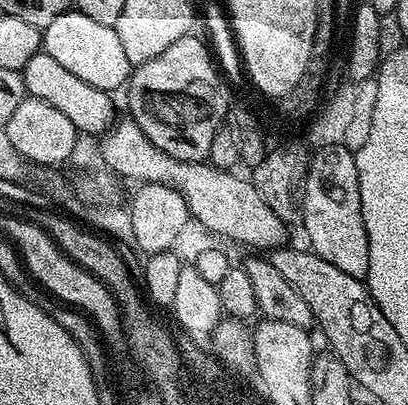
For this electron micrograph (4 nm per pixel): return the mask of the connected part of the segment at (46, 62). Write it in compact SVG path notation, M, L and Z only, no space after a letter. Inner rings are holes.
M41 50L26 62L23 70L24 90L28 96L38 98L42 102L47 102L49 106L54 106L65 116L74 122L77 133L88 136L99 137L108 131L117 119L116 104L113 97L107 92L103 92L98 86L90 86L90 82L82 82L82 78L77 78L75 74L70 74L66 66L61 66L55 58L50 58L50 54Z

